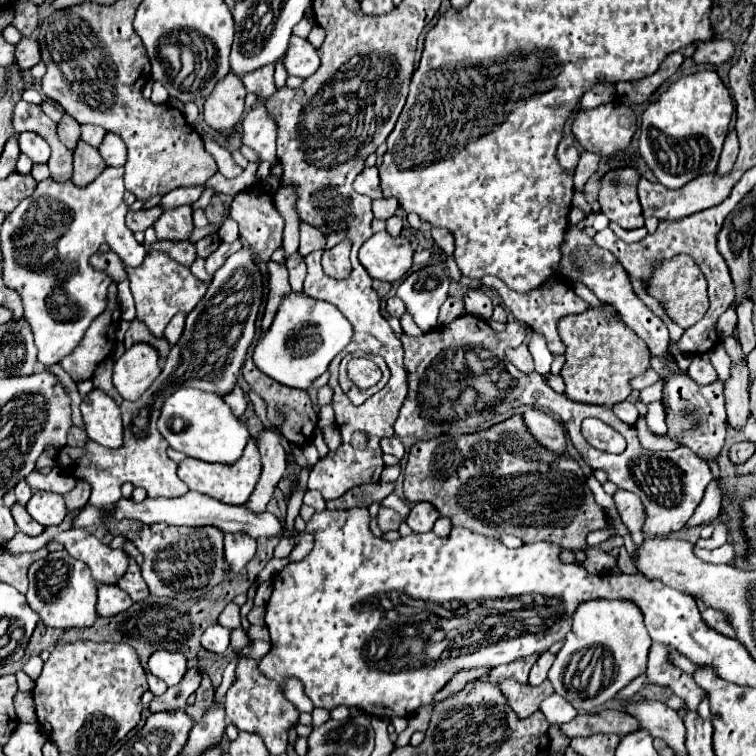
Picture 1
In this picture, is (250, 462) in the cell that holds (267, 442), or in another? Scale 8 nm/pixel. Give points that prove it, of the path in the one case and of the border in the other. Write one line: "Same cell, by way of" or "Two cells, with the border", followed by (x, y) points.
Two cells, with the border (244, 505), (252, 495), (261, 474), (261, 456), (257, 437)

